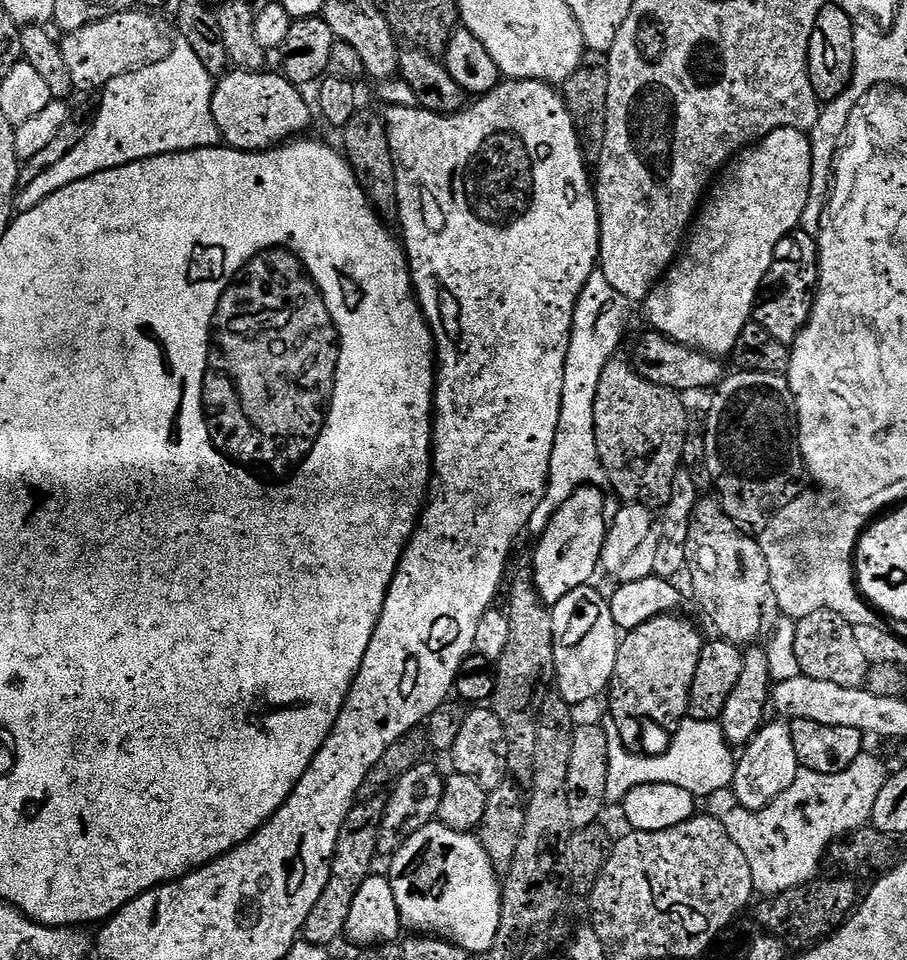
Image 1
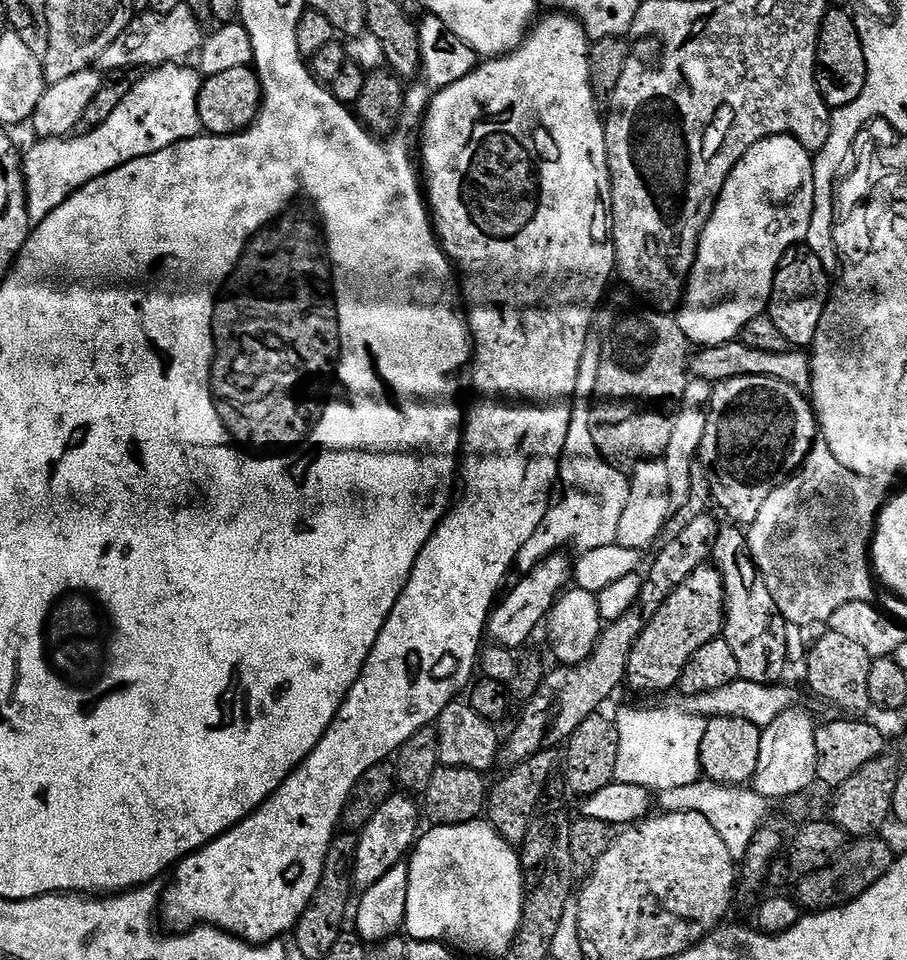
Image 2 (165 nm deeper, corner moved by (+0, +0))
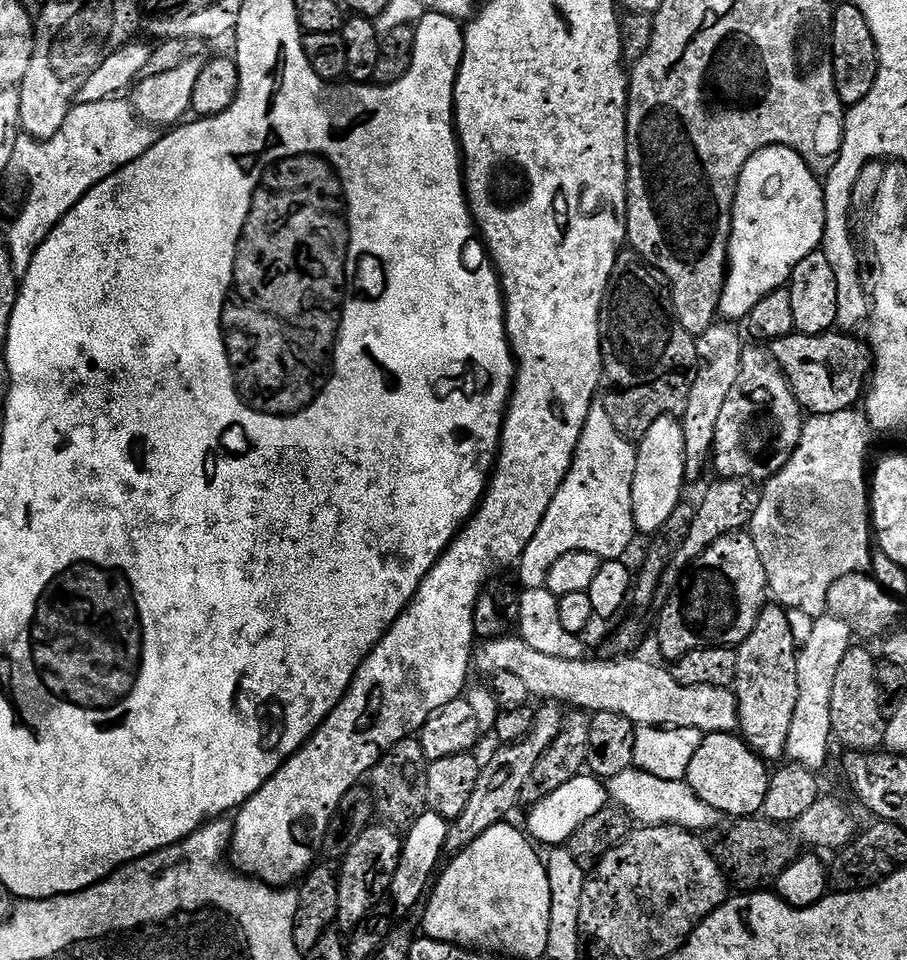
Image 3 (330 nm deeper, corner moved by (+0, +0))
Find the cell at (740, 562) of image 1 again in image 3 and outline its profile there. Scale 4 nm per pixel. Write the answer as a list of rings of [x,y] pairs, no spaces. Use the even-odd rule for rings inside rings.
[[[765,606],[754,630],[738,646],[738,674],[734,691],[738,714],[744,721],[739,725],[738,732],[748,745],[755,745],[755,740],[760,736],[759,720],[764,723],[764,736],[772,740],[768,748],[759,749],[758,752],[765,762],[780,762],[786,756],[786,742],[790,738],[788,727],[790,722],[794,722],[794,706],[798,706],[797,655],[798,645],[790,632],[787,611],[779,606]]]

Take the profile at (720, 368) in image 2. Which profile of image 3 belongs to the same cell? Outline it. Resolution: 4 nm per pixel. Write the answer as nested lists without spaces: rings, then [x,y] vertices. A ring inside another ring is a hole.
[[[833,330],[817,336],[783,336],[774,342],[780,372],[788,379],[794,398],[805,413],[838,414],[855,409],[861,403],[874,362],[869,345],[859,344],[852,336],[855,335]]]

